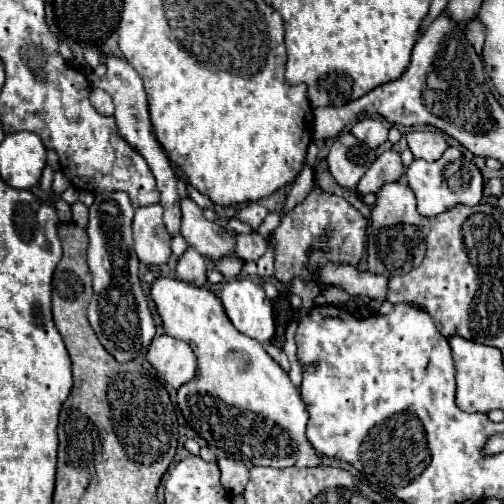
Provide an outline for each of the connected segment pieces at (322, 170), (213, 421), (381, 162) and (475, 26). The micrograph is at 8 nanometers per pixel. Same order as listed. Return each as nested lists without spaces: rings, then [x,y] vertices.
[[[319,160],[319,162],[317,162],[317,166],[315,166],[315,180],[317,180],[319,188],[325,190],[325,192],[343,196],[343,198],[347,198],[347,200],[351,200],[351,196],[353,196],[353,190],[349,190],[349,188],[341,188],[341,186],[333,180],[333,176],[331,176],[331,172],[329,172],[325,160]]]
[[[159,276],[153,280],[149,296],[157,306],[157,314],[161,316],[165,334],[177,340],[185,340],[197,358],[197,374],[193,380],[189,380],[177,390],[177,404],[187,424],[209,446],[223,450],[235,460],[245,462],[247,458],[253,466],[287,468],[287,466],[321,464],[321,456],[305,438],[305,422],[309,416],[299,396],[299,390],[291,384],[287,372],[265,352],[265,348],[257,340],[235,330],[235,326],[231,324],[231,320],[223,310],[221,300],[207,286],[197,288],[175,278]]]
[[[393,150],[383,152],[377,156],[377,160],[371,164],[371,168],[365,172],[365,176],[357,184],[359,194],[369,194],[369,192],[379,192],[383,184],[387,182],[397,182],[405,172],[405,166],[401,162],[401,156]]]
[[[477,16],[469,20],[469,24],[465,26],[465,30],[467,30],[467,40],[471,40],[475,52],[481,54],[481,50],[483,50],[483,38],[485,38],[485,28],[481,28],[481,22],[477,20]]]

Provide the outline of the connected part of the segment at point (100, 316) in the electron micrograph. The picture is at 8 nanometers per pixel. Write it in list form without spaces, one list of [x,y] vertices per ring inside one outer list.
[[[125,192],[101,194],[89,206],[89,248],[87,264],[93,276],[93,300],[89,304],[89,324],[103,348],[117,360],[129,362],[143,356],[155,336],[155,324],[137,274],[137,254],[133,250],[133,206]]]

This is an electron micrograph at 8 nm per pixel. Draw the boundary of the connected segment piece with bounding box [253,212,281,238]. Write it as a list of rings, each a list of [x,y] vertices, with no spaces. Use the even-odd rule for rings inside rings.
[[[271,212],[271,214],[267,214],[265,222],[263,222],[259,228],[255,228],[253,232],[261,232],[265,238],[269,238],[269,236],[271,236],[271,232],[277,228],[279,220],[281,220],[281,214],[275,214],[275,212]]]

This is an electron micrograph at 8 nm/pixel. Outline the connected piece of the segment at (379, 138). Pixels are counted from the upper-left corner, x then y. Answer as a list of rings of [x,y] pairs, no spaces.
[[[375,118],[357,120],[355,126],[351,128],[351,132],[371,148],[377,148],[379,144],[383,144],[387,140],[387,128],[383,126],[381,120],[375,120]]]

